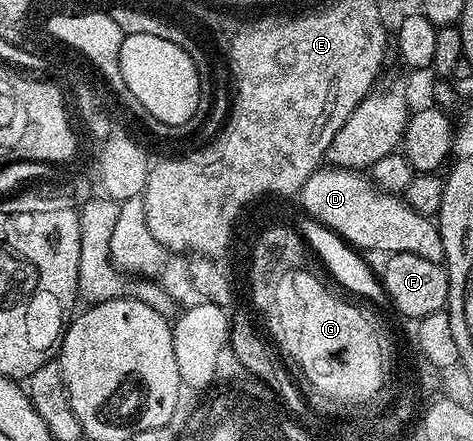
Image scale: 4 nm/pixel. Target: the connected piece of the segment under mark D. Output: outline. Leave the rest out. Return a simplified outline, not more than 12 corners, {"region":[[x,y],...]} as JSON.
{"region":[[316,169],[307,216],[360,251],[443,262],[437,222],[367,172]]}

